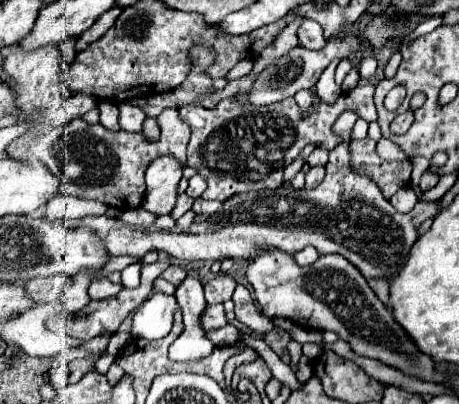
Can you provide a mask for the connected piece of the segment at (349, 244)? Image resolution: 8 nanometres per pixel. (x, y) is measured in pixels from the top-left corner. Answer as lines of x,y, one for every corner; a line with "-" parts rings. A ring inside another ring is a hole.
341,142
329,152
329,162
325,166
327,174
317,188
295,190
291,186
281,186
277,190
237,194
225,200
219,212
211,214
201,224
193,224
191,228
173,226
169,230
157,230
157,226
133,226
109,216
91,216
71,224
93,226
111,256
127,254
143,258
151,250
163,250
169,256
185,262
213,262
217,258
231,256
253,258
257,246
279,248
295,254
313,244
321,254
341,254
353,266
357,266
365,278
387,278
391,282
403,268
409,250
419,236
419,224
431,216
437,216
439,202
419,200
411,212
393,214
393,206
381,196
375,182
351,170
347,146
349,142

